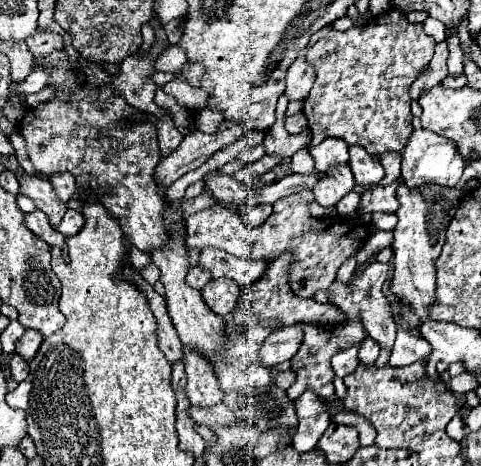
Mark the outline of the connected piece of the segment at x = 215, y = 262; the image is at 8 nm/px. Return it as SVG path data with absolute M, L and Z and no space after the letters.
M208 247L202 251L200 261L202 267L210 269L212 279L214 277L226 277L240 283L242 289L248 289L252 283L260 281L264 271L268 269L266 259L250 259L250 257L236 257L228 255L226 251Z

